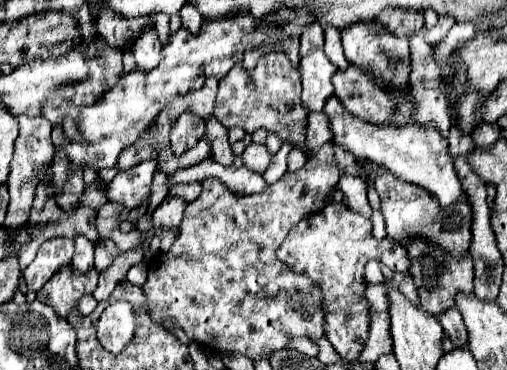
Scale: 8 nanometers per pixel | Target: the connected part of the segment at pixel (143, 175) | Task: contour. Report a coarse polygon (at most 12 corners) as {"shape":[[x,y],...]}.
{"shape":[[155,160],[119,170],[107,198],[135,208],[149,196]]}

